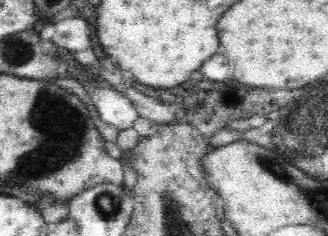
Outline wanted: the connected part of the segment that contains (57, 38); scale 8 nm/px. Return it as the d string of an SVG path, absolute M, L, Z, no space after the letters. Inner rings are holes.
M65 17L54 23L52 43L68 52L81 52L91 45L91 28L83 18Z

